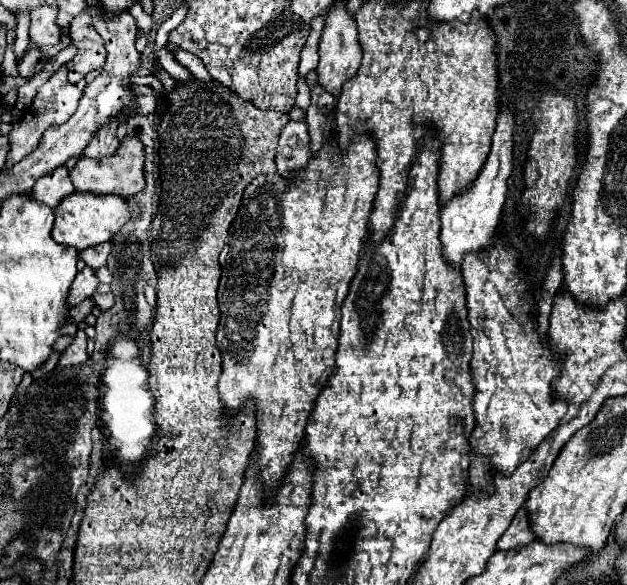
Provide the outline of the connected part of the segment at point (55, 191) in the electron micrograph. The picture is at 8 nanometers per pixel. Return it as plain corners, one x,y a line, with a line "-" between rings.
57,166
53,172
45,174
45,178
39,178
31,192
49,208
55,208
67,194
75,192
67,166

